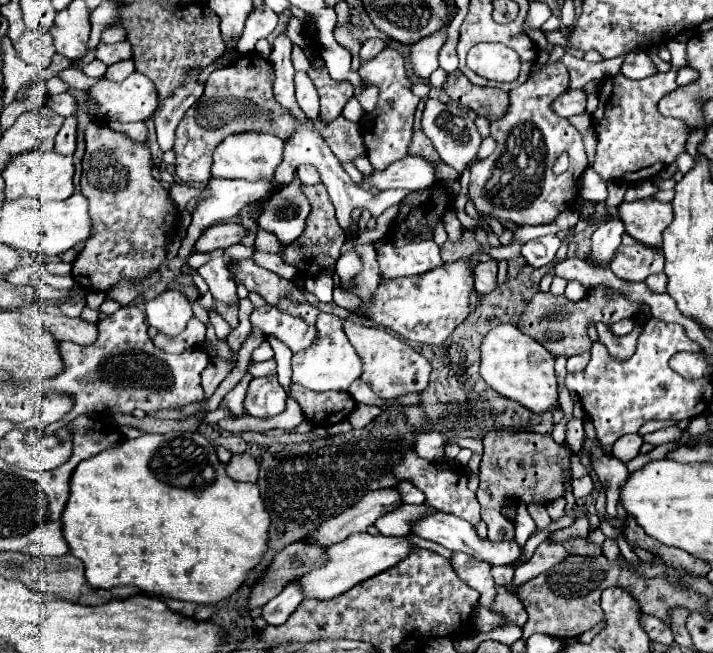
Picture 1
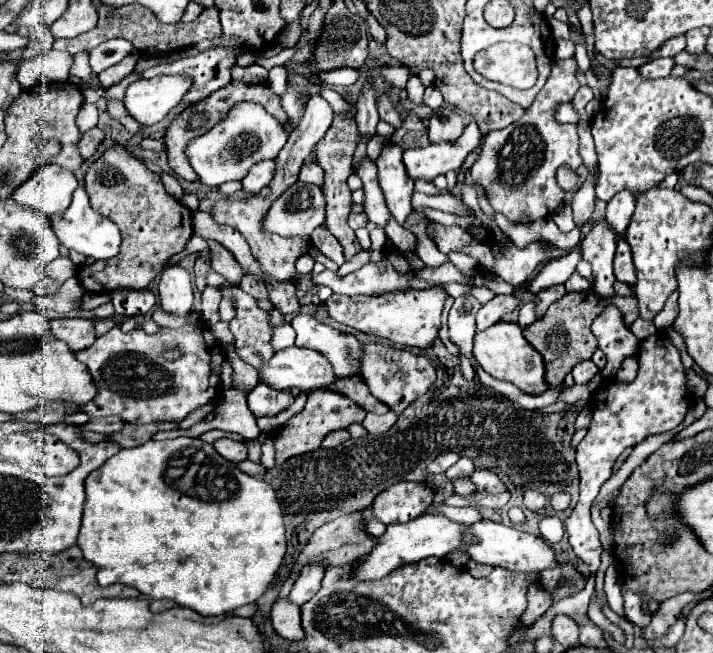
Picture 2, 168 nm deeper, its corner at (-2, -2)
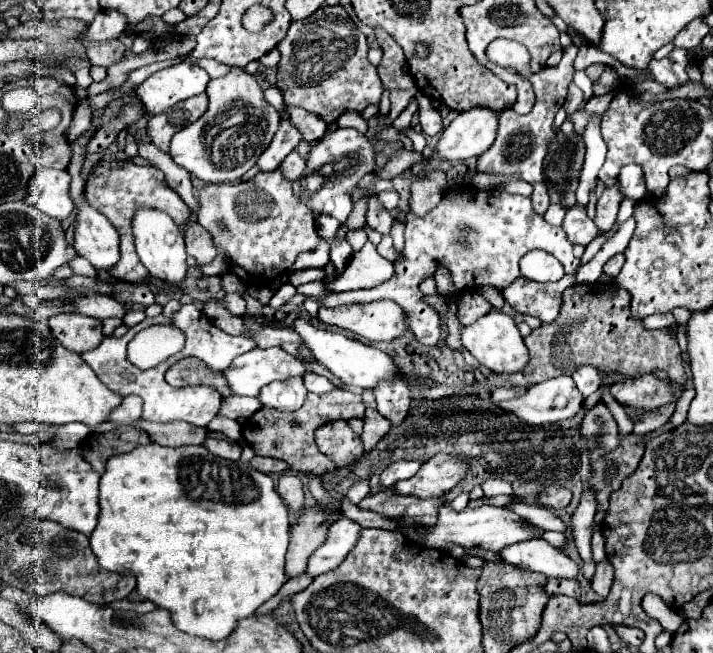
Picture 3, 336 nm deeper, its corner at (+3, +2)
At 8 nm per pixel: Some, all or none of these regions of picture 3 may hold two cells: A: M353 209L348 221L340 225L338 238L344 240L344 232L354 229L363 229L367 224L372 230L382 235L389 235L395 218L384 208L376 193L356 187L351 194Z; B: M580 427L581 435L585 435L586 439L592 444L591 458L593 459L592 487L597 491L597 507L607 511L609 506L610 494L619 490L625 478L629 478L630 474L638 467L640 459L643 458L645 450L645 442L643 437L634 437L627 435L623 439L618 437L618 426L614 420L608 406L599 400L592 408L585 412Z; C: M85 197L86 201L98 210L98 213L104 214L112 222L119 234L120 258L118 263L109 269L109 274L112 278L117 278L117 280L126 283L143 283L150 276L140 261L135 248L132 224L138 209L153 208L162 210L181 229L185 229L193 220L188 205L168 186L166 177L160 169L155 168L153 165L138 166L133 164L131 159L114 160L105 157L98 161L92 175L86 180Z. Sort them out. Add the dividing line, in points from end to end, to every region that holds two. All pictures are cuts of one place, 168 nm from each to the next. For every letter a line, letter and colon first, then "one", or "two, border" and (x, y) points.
A: two, border (353, 203), (362, 200), (366, 205), (364, 210), (364, 221), (366, 223)
B: one
C: one

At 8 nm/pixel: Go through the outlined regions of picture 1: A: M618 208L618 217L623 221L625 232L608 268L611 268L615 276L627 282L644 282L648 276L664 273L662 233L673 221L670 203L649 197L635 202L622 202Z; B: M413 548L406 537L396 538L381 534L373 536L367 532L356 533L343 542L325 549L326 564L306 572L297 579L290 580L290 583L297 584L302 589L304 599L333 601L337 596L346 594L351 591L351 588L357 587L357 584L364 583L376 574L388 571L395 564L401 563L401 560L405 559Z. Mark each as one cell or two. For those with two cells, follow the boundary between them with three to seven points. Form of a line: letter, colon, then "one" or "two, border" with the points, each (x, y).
A: two, border (625, 232), (646, 245), (661, 247)
B: one

